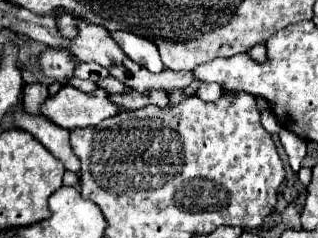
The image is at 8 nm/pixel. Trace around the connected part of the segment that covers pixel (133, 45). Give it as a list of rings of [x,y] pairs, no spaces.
[[[114,31],[110,37],[118,43],[118,47],[130,57],[130,59],[156,59],[160,57],[158,47],[140,35],[128,33],[128,31]]]

